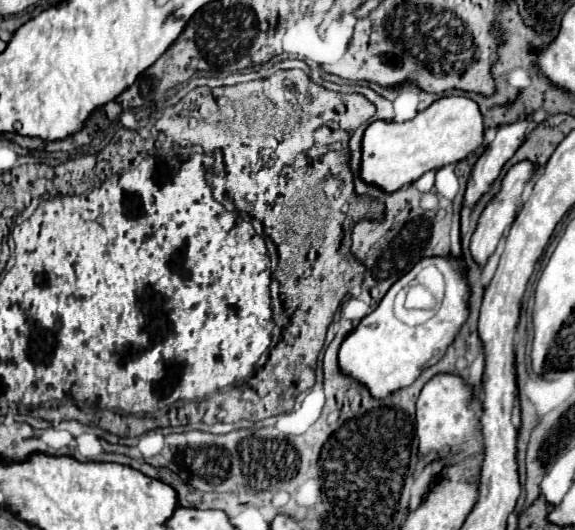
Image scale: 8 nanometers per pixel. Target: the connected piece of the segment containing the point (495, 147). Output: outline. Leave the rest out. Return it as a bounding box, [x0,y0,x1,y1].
[465,117,533,207]

